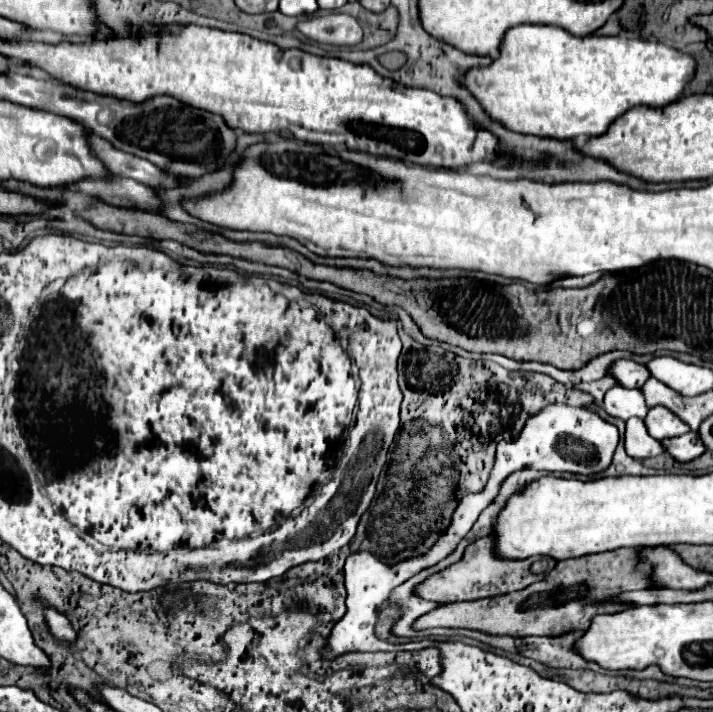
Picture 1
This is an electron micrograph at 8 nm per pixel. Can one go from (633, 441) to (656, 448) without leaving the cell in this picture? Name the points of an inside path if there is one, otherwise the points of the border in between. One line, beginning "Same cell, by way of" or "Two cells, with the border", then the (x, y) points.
Same cell, by way of (648, 444)

